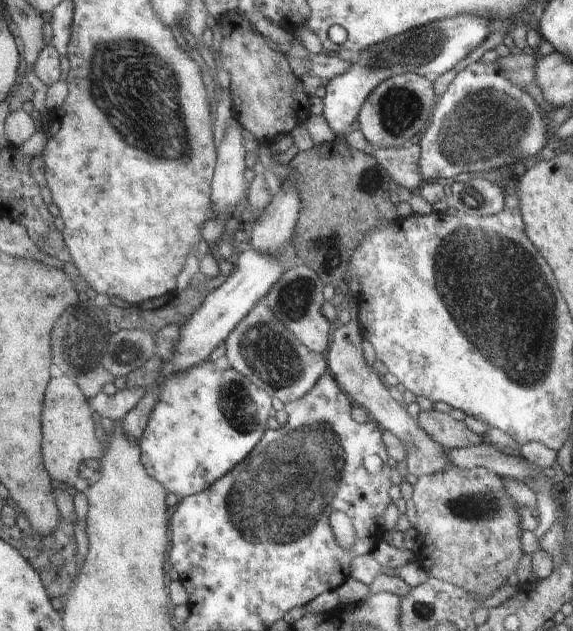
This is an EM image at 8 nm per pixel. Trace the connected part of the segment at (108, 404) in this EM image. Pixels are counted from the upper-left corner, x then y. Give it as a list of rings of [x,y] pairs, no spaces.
[[[135,387],[133,390],[126,388],[111,395],[101,391],[93,398],[93,407],[101,417],[109,417],[116,423],[120,423],[125,414],[131,411],[134,405],[137,405],[143,393],[145,393],[145,387]]]

